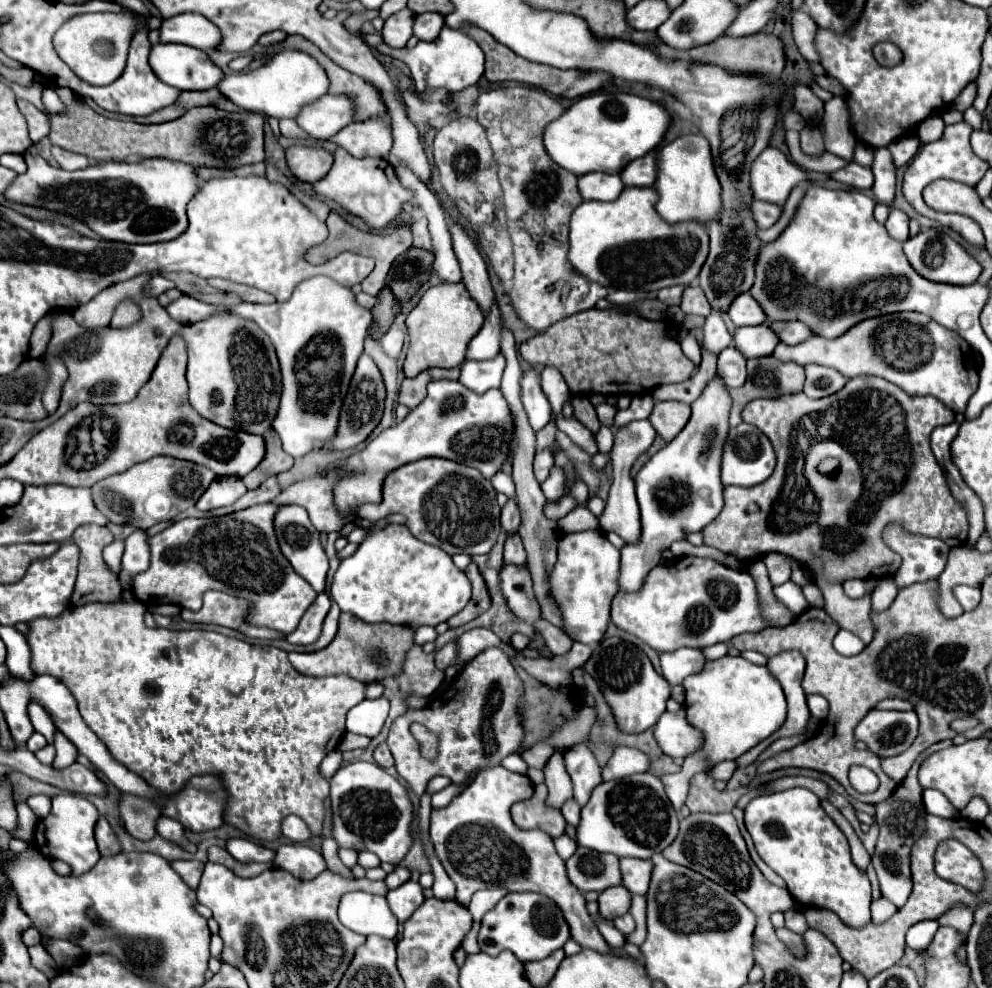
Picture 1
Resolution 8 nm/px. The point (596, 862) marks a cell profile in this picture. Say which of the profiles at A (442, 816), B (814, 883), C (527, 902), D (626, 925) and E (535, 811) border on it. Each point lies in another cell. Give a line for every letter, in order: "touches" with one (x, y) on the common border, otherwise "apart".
A: touches (571, 881)
B: apart
C: apart
D: apart
E: apart

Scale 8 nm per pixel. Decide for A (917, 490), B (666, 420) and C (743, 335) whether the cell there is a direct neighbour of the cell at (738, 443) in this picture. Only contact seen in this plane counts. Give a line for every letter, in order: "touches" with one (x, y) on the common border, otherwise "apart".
A: touches (774, 455)
B: apart
C: apart

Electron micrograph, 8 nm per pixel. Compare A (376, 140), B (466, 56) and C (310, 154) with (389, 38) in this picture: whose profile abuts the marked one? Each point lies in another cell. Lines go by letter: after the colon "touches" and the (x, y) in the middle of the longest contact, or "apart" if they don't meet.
A: apart
B: touches (392, 47)
C: apart

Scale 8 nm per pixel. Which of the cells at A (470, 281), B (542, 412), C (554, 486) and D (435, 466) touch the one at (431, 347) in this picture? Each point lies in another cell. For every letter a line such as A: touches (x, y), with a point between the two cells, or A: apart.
A: touches (473, 298)
B: apart
C: apart
D: apart

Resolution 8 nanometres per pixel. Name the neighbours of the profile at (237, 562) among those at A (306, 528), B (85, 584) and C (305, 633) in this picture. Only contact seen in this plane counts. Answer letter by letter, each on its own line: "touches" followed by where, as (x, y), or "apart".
A: touches (286, 558)
B: touches (132, 593)
C: touches (302, 616)

